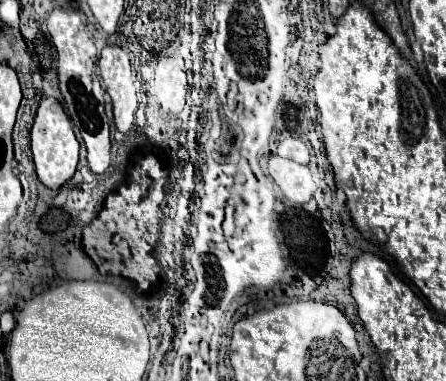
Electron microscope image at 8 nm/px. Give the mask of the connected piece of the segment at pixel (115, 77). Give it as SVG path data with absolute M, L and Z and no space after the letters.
M105 45L99 59L101 77L107 85L107 93L113 101L115 125L121 133L127 133L135 123L137 111L137 89L135 89L135 71L129 61L129 53L119 45Z

